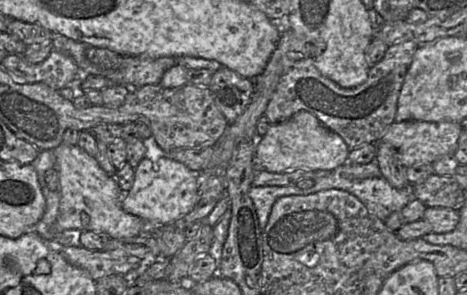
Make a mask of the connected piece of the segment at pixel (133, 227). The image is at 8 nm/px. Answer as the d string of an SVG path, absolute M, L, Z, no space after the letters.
M63 142L54 148L53 152L60 181L60 204L54 232L69 229L105 232L115 239L141 234L145 222L123 210L121 203L124 192L120 189L116 177L109 176L95 157L88 155L77 145Z

